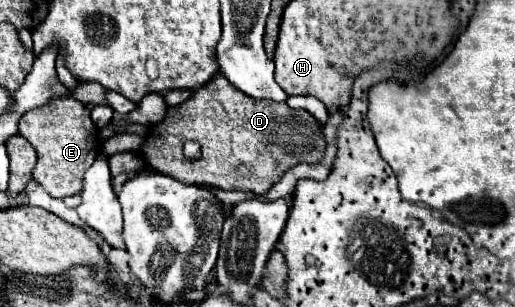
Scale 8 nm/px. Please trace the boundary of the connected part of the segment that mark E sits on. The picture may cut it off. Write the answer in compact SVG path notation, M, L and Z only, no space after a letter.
M71 96L53 98L45 106L25 112L19 120L19 134L23 134L37 152L33 178L53 198L67 198L77 194L85 170L95 162L101 152L99 132L89 118L91 108L91 104L83 104Z

